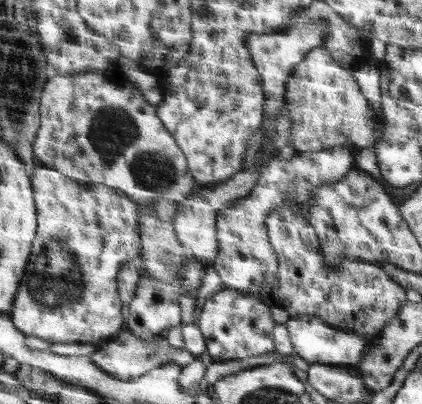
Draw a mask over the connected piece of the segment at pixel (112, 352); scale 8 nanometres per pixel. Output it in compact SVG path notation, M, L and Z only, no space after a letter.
M128 329L122 330L122 333L118 333L118 337L111 339L108 343L103 343L100 347L91 355L93 362L106 373L124 380L140 377L151 369L168 362L176 362L183 368L195 358L195 355L186 351L184 347L170 346L164 335L158 335L153 339L140 339Z

